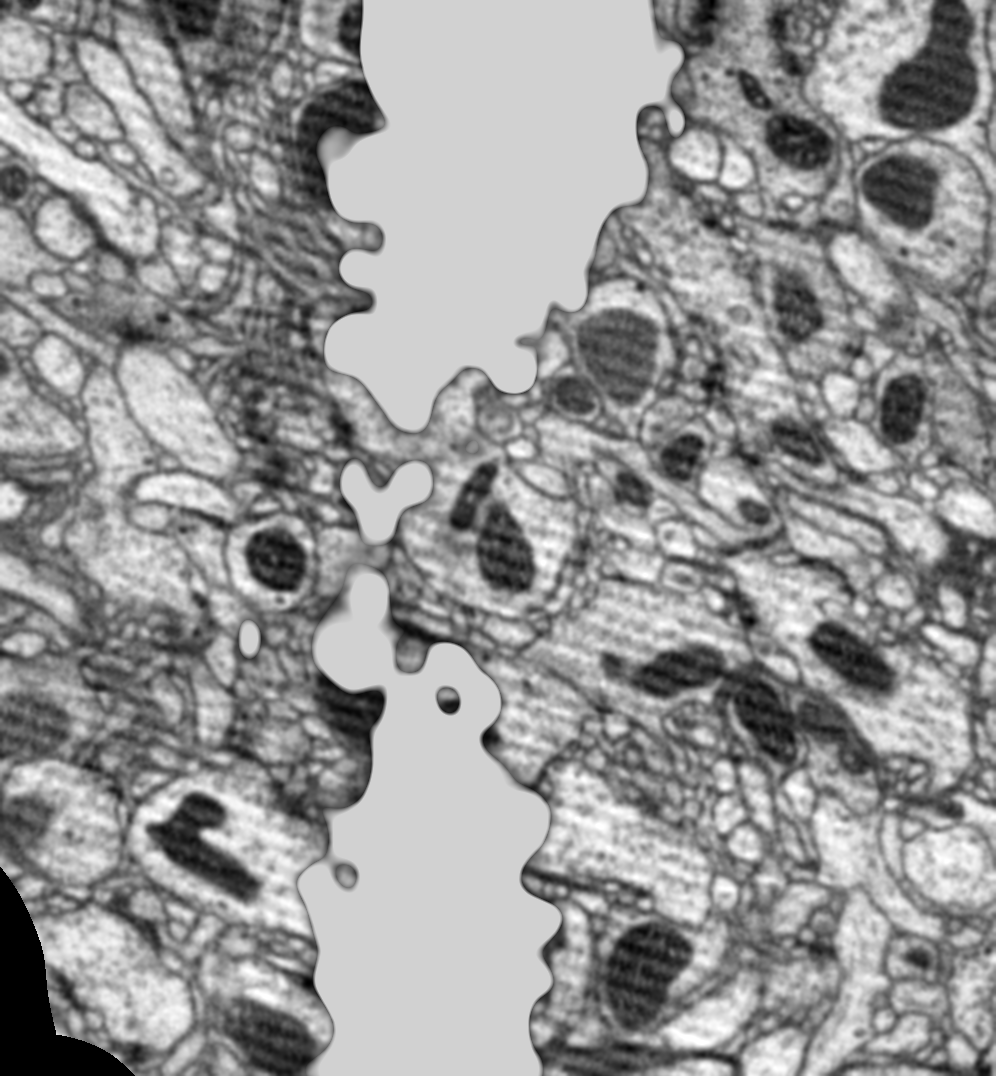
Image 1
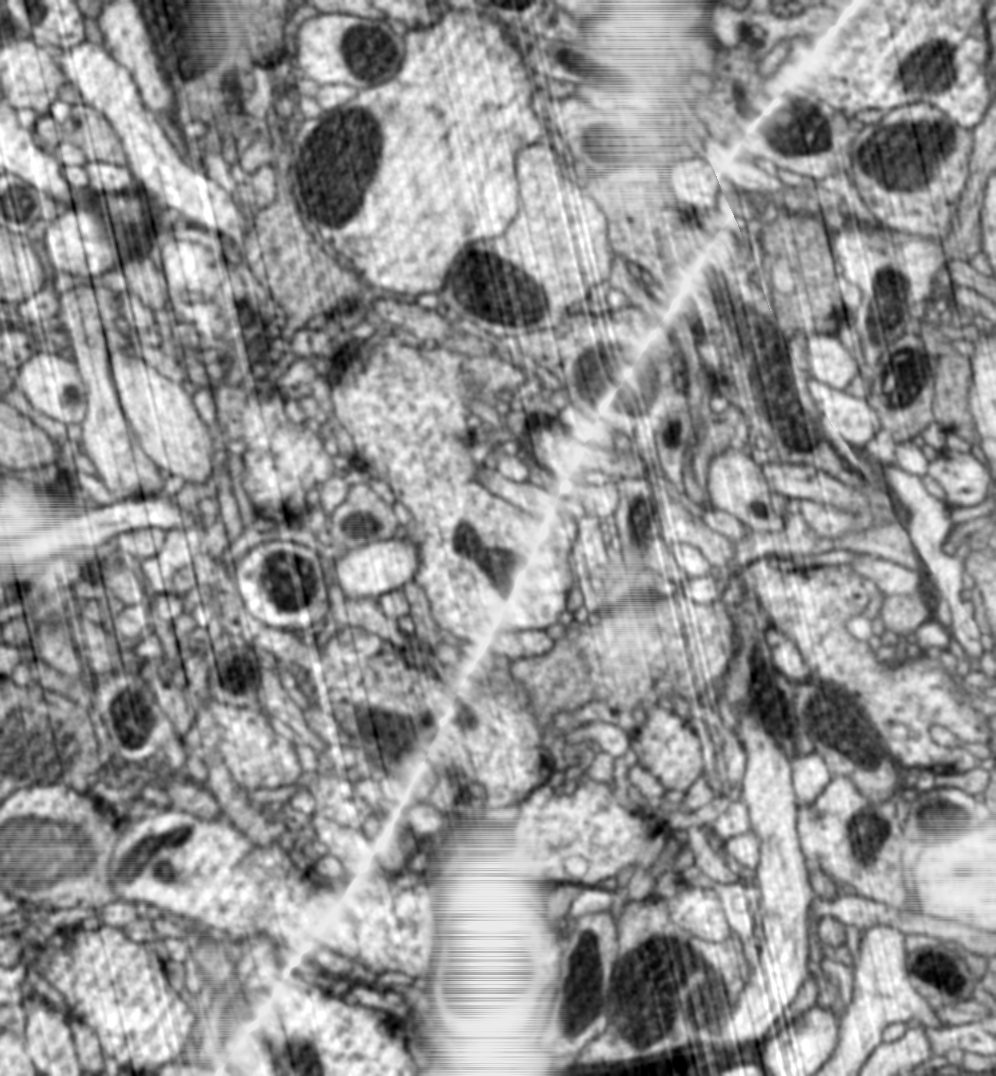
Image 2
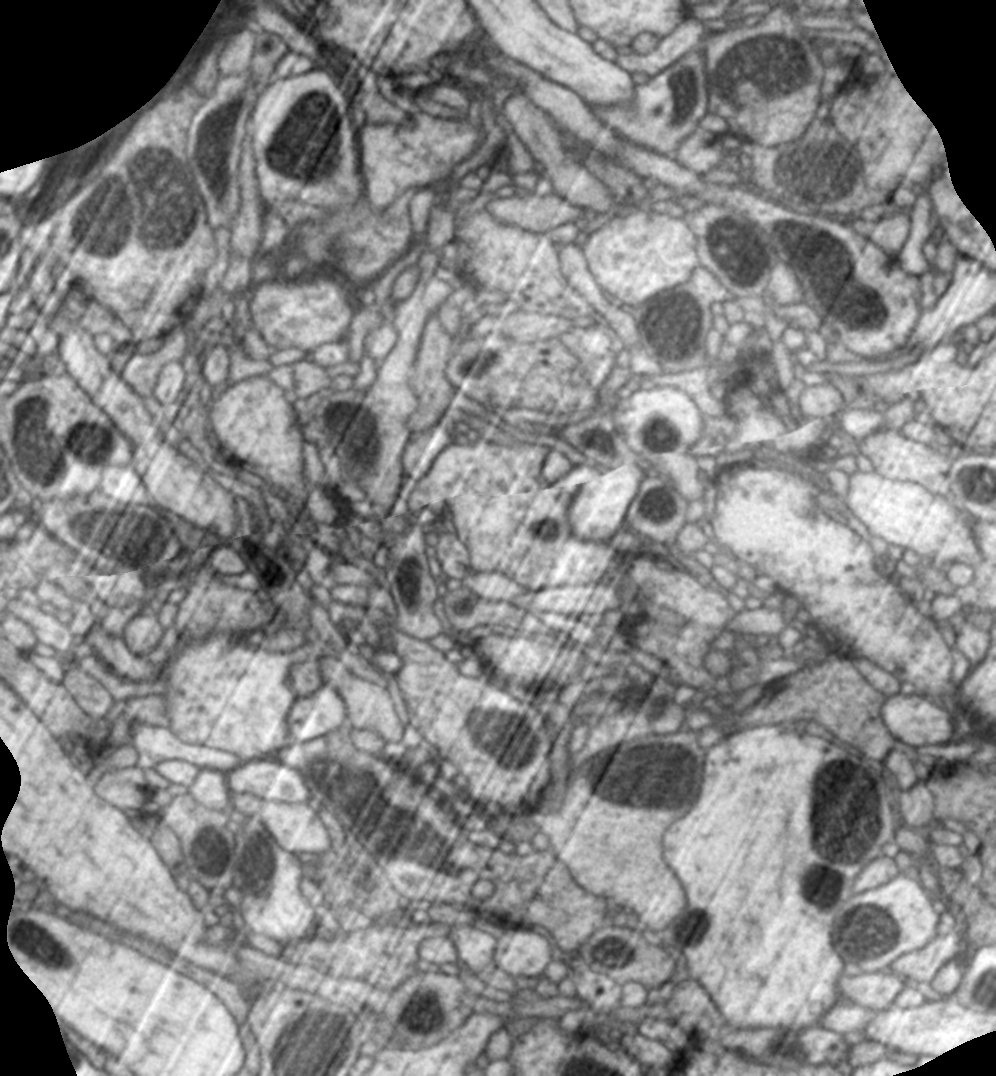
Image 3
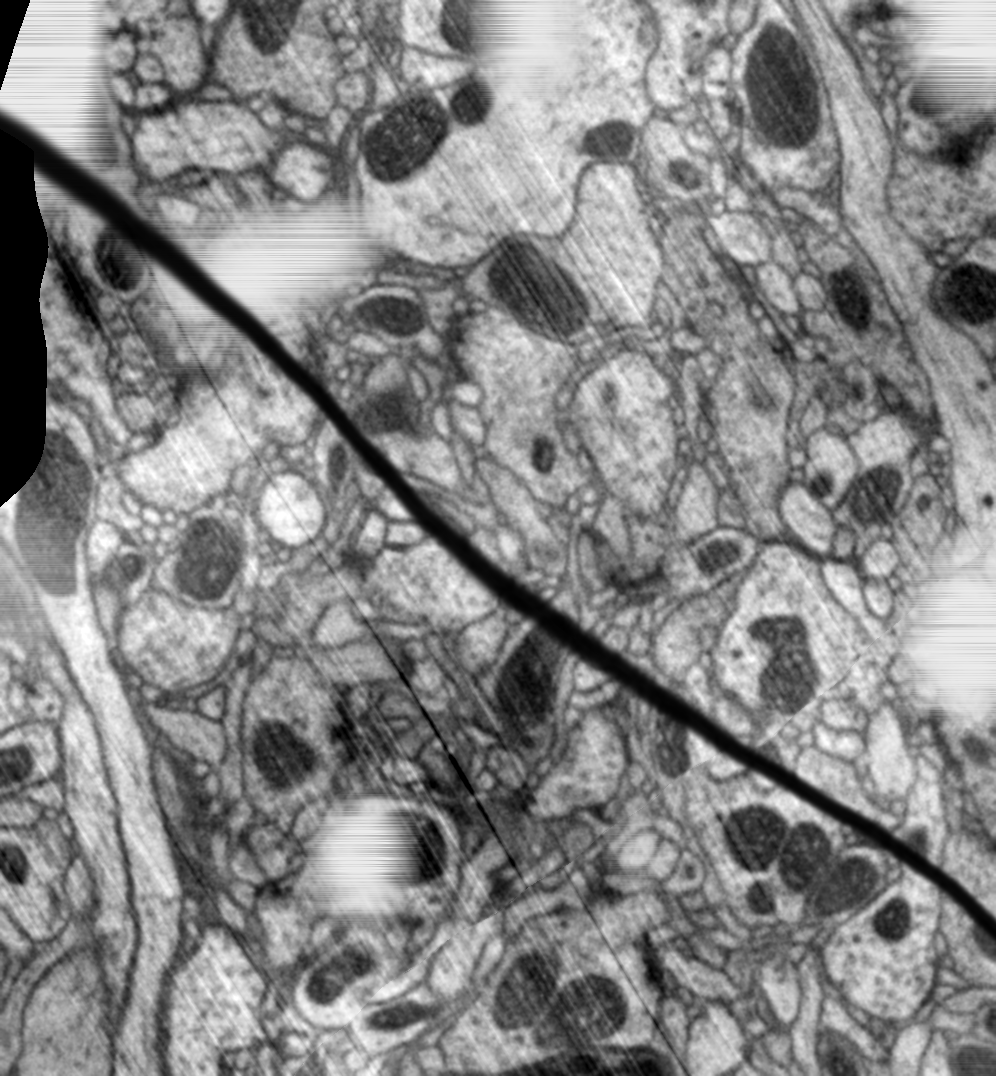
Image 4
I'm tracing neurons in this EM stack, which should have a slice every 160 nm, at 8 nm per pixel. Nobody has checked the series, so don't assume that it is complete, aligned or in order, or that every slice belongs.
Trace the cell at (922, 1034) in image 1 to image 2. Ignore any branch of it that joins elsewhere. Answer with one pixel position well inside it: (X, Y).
(889, 1061)

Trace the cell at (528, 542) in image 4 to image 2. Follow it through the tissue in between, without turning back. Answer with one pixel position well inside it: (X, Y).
(600, 501)

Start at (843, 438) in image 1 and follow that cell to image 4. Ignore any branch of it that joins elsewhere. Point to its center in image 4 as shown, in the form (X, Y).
(805, 519)

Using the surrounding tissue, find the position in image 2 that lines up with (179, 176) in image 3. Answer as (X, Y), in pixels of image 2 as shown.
(616, 1008)

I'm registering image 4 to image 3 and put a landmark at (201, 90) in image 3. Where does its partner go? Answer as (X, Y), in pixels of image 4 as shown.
(434, 1043)

